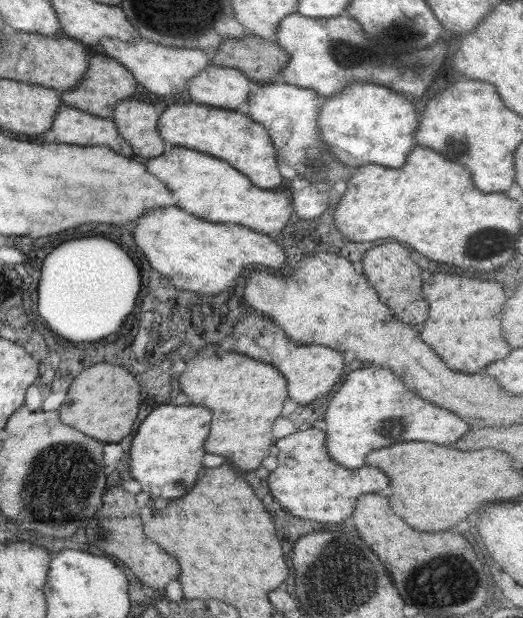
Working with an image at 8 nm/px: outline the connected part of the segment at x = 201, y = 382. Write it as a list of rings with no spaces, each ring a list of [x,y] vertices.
[[[225,349],[217,351],[217,355],[209,355],[209,351],[205,350],[188,363],[185,375],[180,377],[180,384],[191,405],[203,405],[213,413],[209,437],[203,445],[205,453],[217,455],[219,449],[219,455],[237,467],[257,469],[271,447],[271,425],[279,417],[283,399],[288,398],[286,381],[279,371],[271,365]]]

